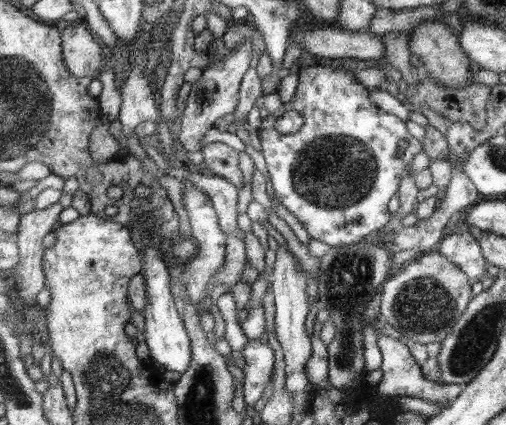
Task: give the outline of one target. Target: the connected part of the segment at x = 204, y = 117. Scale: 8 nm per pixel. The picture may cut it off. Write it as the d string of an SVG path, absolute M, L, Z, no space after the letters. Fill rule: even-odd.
M247 39L231 56L205 68L199 80L192 82L191 92L185 101L186 109L179 118L180 130L175 135L175 139L183 144L185 152L201 150L199 140L207 130L214 127L215 120L234 112L236 106L241 104L240 84L250 69L252 52L253 45L251 40Z

